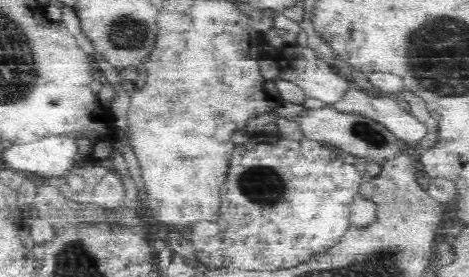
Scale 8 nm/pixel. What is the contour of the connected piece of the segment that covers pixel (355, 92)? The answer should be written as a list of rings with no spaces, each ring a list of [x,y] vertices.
[[[352,80],[349,81],[349,86],[347,86],[345,92],[346,96],[344,98],[331,104],[334,109],[342,110],[343,112],[358,112],[383,123],[395,136],[398,136],[406,149],[412,153],[417,152],[418,143],[428,133],[427,128],[410,112],[401,109],[398,100],[395,100],[395,98],[382,98],[373,94],[373,92],[365,91],[355,85]]]

